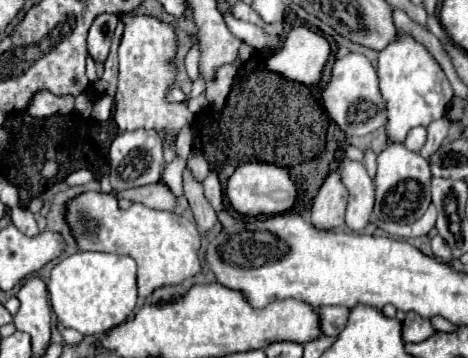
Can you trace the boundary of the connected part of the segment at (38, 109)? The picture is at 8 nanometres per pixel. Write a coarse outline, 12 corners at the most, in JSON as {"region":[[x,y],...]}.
{"region":[[48,90],[32,96],[26,114],[46,118],[72,114],[74,96],[56,96]]}

